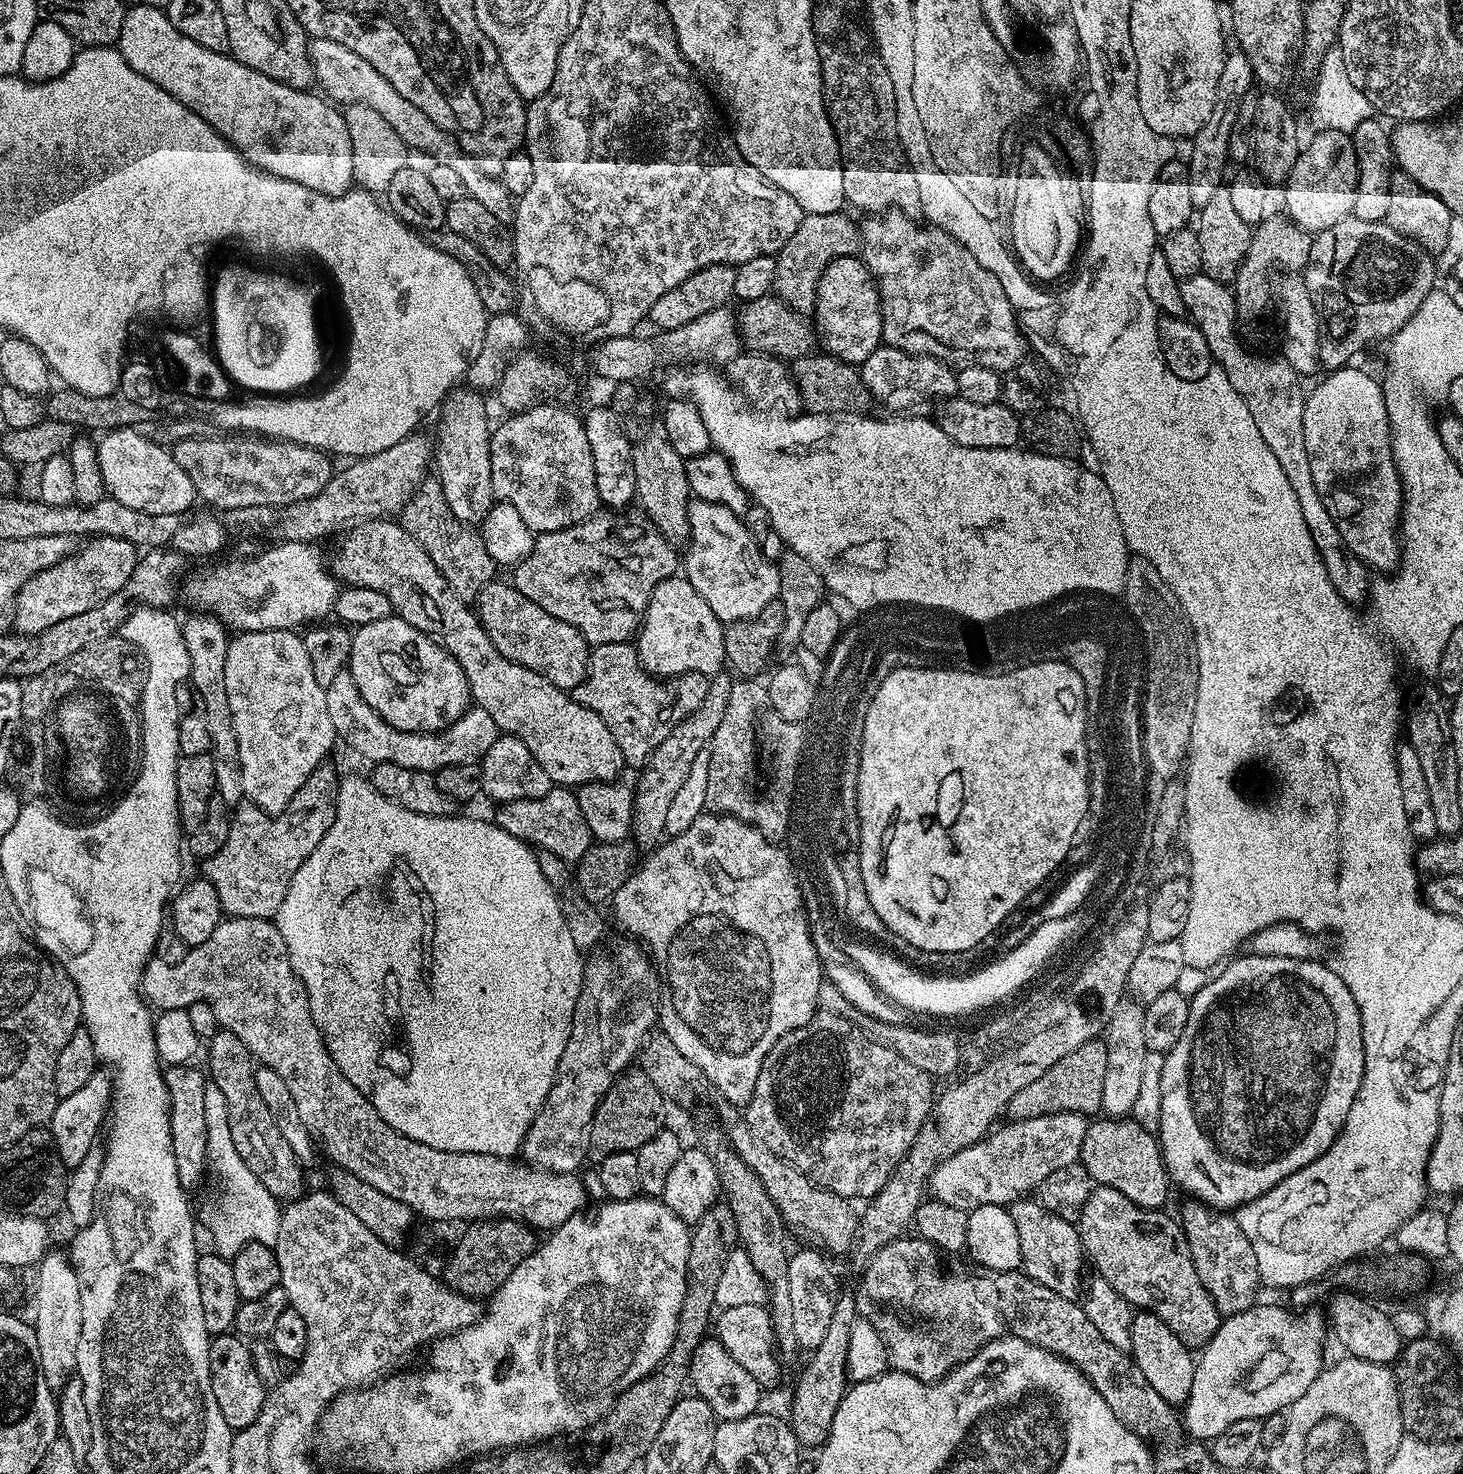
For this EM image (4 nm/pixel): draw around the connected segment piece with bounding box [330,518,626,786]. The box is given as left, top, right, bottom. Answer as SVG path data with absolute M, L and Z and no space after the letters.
M383 518L366 521L365 524L345 531L342 539L344 539L344 541L337 546L336 553L333 554L332 560L330 556L330 571L332 575L336 577L337 581L343 582L348 586L370 586L370 590L379 590L381 594L386 594L386 598L390 598L390 606L395 615L399 616L401 620L410 622L410 626L414 626L418 630L422 630L426 635L441 641L446 651L456 659L458 666L462 666L462 670L466 674L468 694L471 703L477 708L486 710L486 714L490 714L490 718L494 718L497 729L499 729L501 733L516 736L522 742L526 742L530 754L534 754L534 758L538 758L538 766L542 766L542 770L546 770L546 774L550 774L553 785L579 786L589 784L590 782L598 782L599 780L615 780L621 772L625 771L626 765L622 758L622 750L618 750L618 742L614 742L614 734L610 734L610 730L606 730L606 722L602 722L602 718L598 718L598 714L594 714L594 710L590 710L577 702L565 689L546 682L546 678L542 678L542 674L534 674L534 670L526 670L526 666L518 666L518 662L510 662L510 658L498 654L498 646L494 646L494 642L490 642L486 630L480 624L479 616L477 616L465 600L454 591L450 586L450 582L446 582L446 578L438 570L438 566L434 566L430 554L426 554L426 550L422 550L420 543L395 519Z

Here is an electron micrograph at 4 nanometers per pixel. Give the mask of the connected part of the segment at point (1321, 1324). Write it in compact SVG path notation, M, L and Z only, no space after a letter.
M1252 1305L1236 1315L1225 1317L1214 1334L1214 1338L1201 1349L1196 1360L1194 1381L1191 1387L1190 1398L1183 1405L1184 1430L1189 1437L1196 1432L1196 1424L1200 1424L1200 1408L1208 1408L1208 1360L1220 1352L1220 1364L1236 1364L1232 1372L1236 1376L1248 1376L1248 1388L1240 1388L1240 1396L1248 1396L1248 1408L1272 1408L1273 1412L1285 1411L1294 1401L1310 1388L1314 1379L1323 1371L1324 1340L1328 1336L1328 1326L1325 1315L1320 1311L1308 1312L1294 1316L1290 1311L1276 1305Z

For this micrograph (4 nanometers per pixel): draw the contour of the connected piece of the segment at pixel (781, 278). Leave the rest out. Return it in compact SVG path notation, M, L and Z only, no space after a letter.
M841 210L830 214L805 214L790 242L786 242L786 246L782 246L782 250L775 255L772 292L779 300L787 300L797 312L808 314L813 311L818 282L830 262L843 256L857 255L861 251L860 224L852 221L846 213L847 211Z

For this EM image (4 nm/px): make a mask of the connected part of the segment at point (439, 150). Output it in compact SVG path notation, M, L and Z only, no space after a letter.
M313 39L309 43L308 53L312 59L312 74L315 83L318 88L320 84L319 91L329 101L340 106L365 104L378 110L378 114L382 114L382 118L390 122L394 134L402 138L402 142L409 150L416 151L417 148L418 151L433 156L433 161L437 165L454 170L462 178L467 195L482 202L482 206L486 206L486 210L490 210L494 218L498 218L501 222L513 219L514 197L506 190L506 186L502 186L499 178L485 174L478 166L476 159L460 149L460 145L456 143L456 138L451 132L434 126L434 122L430 122L430 118L426 118L426 114L422 114L422 110L414 106L414 102L406 102L406 98L402 98L402 94L398 94L398 90L394 90L394 86L390 86L390 82L386 82L386 78L382 78L382 74L378 74L374 66L370 66L370 62L366 62L366 58L358 58L354 50L346 50L346 46L338 42L318 39Z

